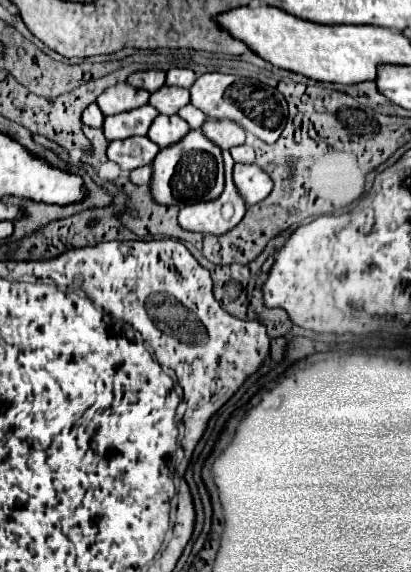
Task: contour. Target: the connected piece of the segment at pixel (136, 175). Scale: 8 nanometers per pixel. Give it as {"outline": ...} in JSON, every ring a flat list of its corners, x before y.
{"outline":[[145,165,145,167,131,171,131,181,135,185,147,185,151,181,151,165]]}

